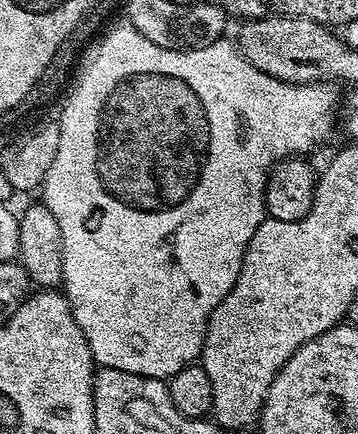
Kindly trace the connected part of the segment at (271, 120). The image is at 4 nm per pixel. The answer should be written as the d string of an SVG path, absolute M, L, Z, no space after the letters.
M122 21L119 27L101 35L81 52L77 60L76 74L72 79L74 88L62 107L62 119L57 120L60 149L56 149L56 161L52 161L52 169L48 169L40 195L60 225L64 249L61 286L72 308L72 317L76 317L76 325L80 325L84 341L88 341L95 364L99 368L118 369L168 381L201 356L202 343L206 340L206 321L216 305L228 297L236 285L236 277L240 277L248 241L262 220L267 218L266 181L274 164L291 157L305 156L310 153L306 151L320 146L333 133L340 111L340 95L338 99L338 91L334 88L337 86L330 81L286 83L260 72L233 42L226 43L225 38L191 51L160 49L160 45L152 45L152 41L148 41L148 37L144 37L144 33L136 30L129 21Z

